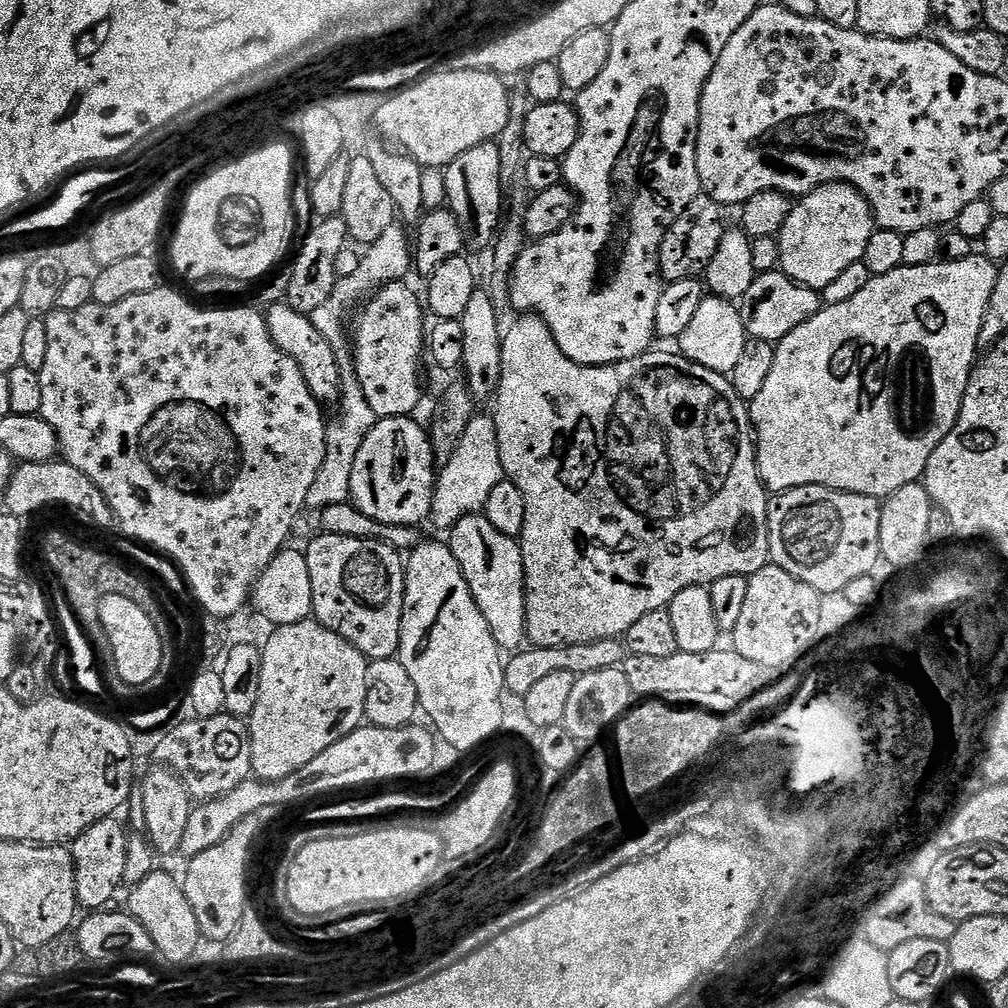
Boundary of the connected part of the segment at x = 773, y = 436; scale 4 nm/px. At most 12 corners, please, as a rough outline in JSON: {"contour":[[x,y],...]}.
{"contour":[[998,268],[872,276],[775,345],[760,483],[887,498],[958,422]]}

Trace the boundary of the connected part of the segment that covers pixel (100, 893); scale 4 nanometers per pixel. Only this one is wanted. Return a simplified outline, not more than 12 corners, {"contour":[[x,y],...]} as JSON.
{"contour":[[94,822],[70,845],[76,903],[104,910],[124,884],[129,829]]}

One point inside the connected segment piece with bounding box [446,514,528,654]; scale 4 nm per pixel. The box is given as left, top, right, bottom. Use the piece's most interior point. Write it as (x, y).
(491, 562)

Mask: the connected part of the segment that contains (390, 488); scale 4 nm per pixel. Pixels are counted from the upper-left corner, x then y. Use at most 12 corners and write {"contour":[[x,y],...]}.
{"contour":[[385,416],[366,434],[350,500],[420,526],[437,473],[425,425]]}

